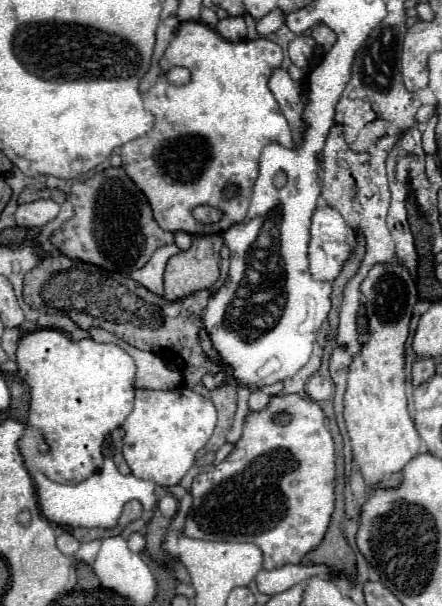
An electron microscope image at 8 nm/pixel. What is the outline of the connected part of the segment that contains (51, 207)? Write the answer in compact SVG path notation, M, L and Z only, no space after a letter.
M36 200L16 210L16 224L22 228L42 228L58 216L60 206L54 200Z

